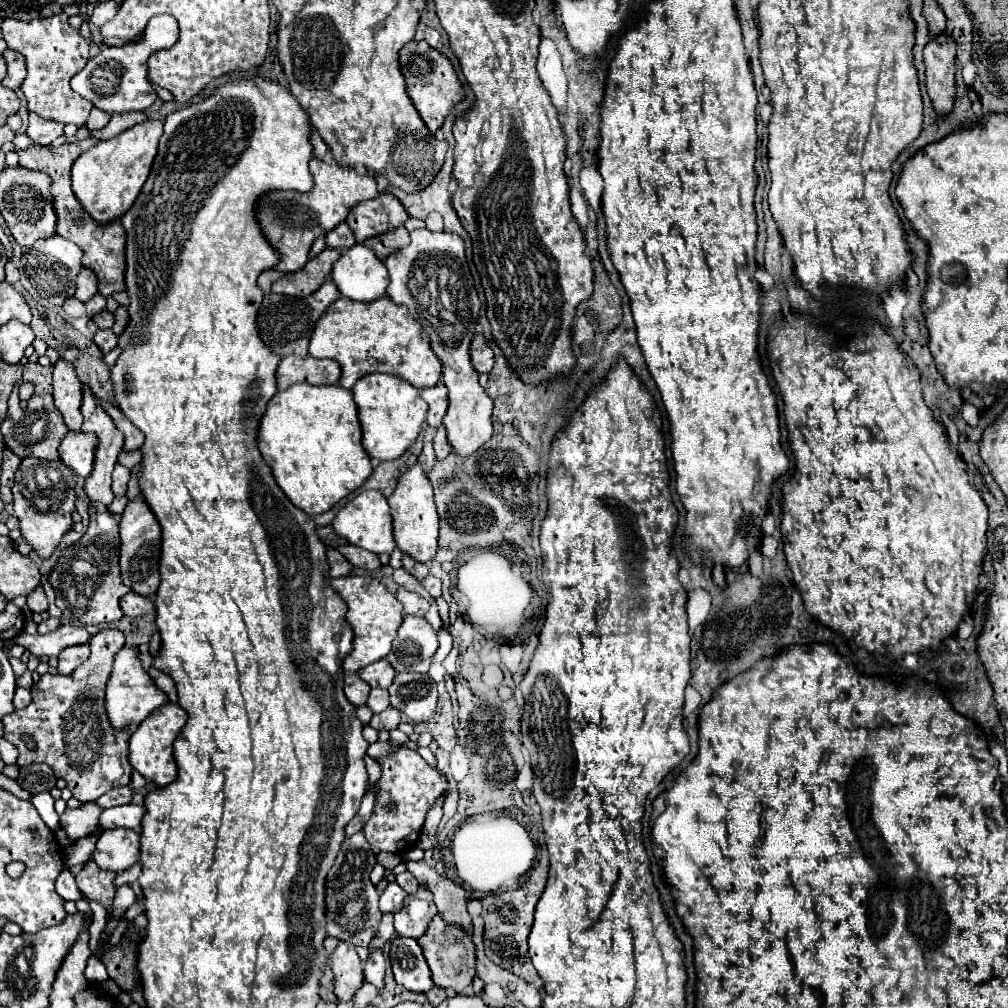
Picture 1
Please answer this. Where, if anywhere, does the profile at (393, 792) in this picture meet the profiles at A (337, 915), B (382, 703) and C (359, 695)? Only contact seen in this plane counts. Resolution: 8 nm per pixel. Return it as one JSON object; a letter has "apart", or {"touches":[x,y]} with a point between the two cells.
{"A":{"touches":[368,843]},"B":"apart","C":"apart"}

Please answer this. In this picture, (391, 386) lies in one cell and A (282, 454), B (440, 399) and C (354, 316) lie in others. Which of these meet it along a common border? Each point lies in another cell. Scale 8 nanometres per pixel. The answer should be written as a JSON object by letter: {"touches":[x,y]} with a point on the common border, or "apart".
{"A":{"touches":[360,427]},"B":{"touches":[426,404]},"C":{"touches":[388,374]}}

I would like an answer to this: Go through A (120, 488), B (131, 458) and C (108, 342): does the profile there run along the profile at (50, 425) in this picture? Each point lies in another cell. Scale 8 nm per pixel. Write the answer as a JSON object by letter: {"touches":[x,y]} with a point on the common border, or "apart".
{"A":"apart","B":"apart","C":"apart"}

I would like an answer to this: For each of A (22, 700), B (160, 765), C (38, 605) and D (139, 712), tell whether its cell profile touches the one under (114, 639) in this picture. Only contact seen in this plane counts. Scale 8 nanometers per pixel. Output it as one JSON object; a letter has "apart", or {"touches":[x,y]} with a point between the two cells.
{"A":{"touches":[28,703]},"B":{"touches":[128,750]},"C":"apart","D":{"touches":[104,696]}}

